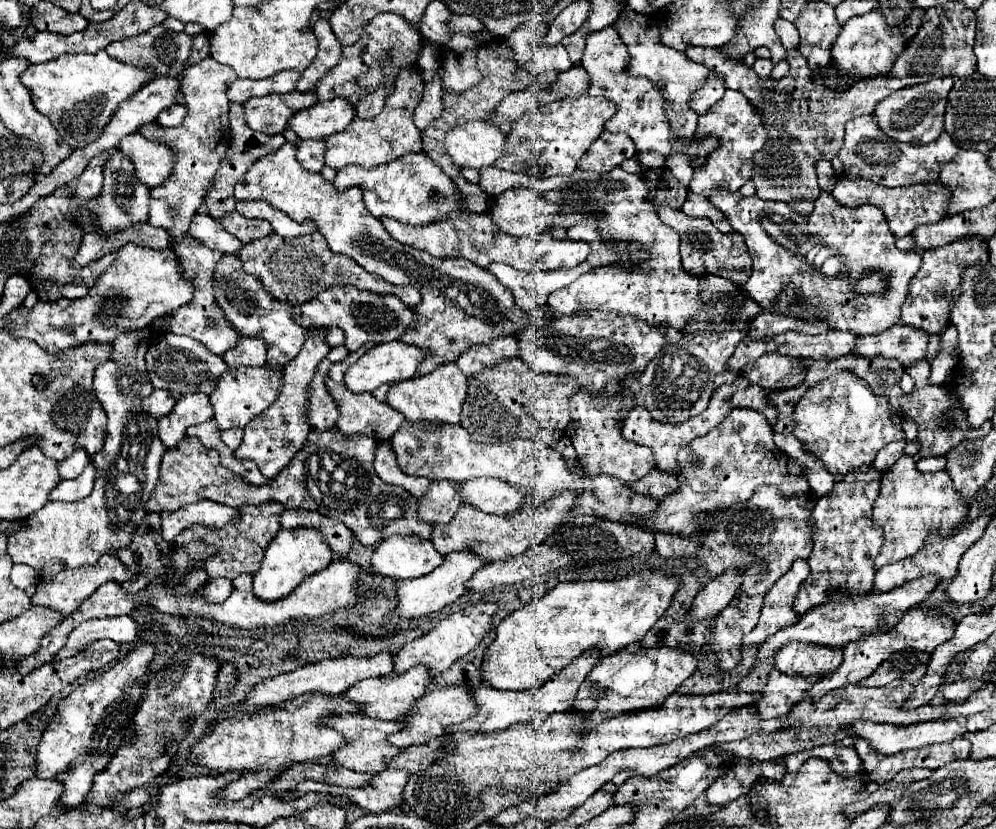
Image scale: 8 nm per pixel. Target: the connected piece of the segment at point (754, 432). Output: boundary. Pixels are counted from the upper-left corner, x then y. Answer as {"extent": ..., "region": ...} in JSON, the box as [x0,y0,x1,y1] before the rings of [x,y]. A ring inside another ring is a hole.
{"extent":[646,410,808,536],"region":[[[732,410],[716,428],[706,436],[694,438],[678,454],[676,476],[680,488],[658,502],[658,510],[646,518],[652,530],[666,534],[694,536],[698,530],[706,530],[714,522],[716,514],[728,510],[734,504],[746,502],[758,486],[778,486],[784,498],[802,496],[808,492],[806,476],[792,476],[788,472],[788,456],[782,454],[774,440],[774,432],[766,418],[758,410]],[[700,514],[706,514],[702,526],[698,526]]]}

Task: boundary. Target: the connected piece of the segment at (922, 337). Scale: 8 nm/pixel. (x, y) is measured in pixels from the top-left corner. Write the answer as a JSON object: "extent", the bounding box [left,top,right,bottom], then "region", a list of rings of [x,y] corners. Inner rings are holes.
{"extent":[854,326,930,366],"region":[[[892,326],[880,334],[860,336],[854,354],[860,356],[882,356],[896,358],[902,366],[910,366],[926,358],[930,334],[914,326]]]}

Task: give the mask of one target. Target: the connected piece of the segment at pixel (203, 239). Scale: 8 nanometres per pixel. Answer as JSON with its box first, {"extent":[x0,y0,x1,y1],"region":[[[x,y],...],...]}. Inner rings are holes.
{"extent":[188,214,240,254],"region":[[[194,214],[192,222],[190,222],[190,230],[188,230],[190,238],[198,240],[200,244],[208,246],[210,250],[222,252],[222,254],[234,254],[240,250],[240,240],[234,238],[232,234],[228,234],[218,220],[210,218],[208,214]]]}

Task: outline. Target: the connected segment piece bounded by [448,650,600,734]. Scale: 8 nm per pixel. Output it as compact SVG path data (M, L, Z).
M596 650L582 654L570 666L566 666L566 670L562 670L560 674L556 674L552 680L548 680L544 686L540 686L536 690L510 692L510 690L496 690L490 686L480 686L474 692L470 692L470 696L474 698L474 704L478 706L478 714L474 714L474 718L468 718L462 724L452 726L448 732L458 730L458 732L472 732L472 734L492 734L492 732L502 732L502 730L510 728L512 724L526 724L526 722L534 722L534 720L536 720L536 724L542 724L548 714L566 712L572 708L578 686L584 682L588 672L594 668L598 658L600 658L600 654Z

